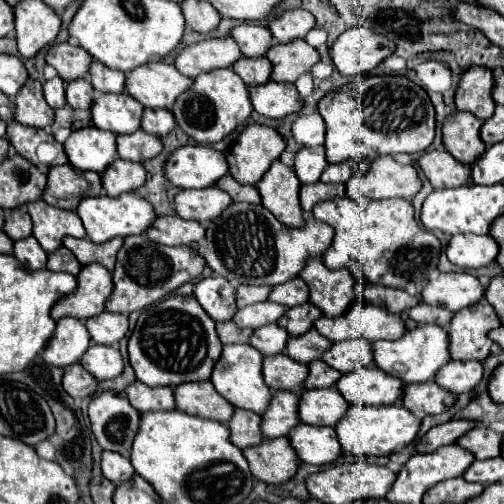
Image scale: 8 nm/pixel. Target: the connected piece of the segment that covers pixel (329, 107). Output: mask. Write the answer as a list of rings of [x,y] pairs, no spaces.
[[[368,76],[360,82],[346,84],[342,90],[324,96],[318,102],[318,112],[326,124],[326,160],[330,164],[338,164],[344,160],[362,160],[396,152],[424,152],[434,140],[434,106],[424,88],[408,80],[406,76]]]

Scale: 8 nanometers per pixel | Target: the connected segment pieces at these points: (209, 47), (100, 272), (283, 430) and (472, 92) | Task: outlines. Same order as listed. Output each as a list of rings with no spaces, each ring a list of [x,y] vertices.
[[[206,38],[184,46],[174,60],[176,70],[194,78],[214,68],[230,68],[240,58],[240,48],[232,38]]]
[[[86,264],[82,266],[80,274],[76,276],[78,286],[74,292],[62,296],[50,310],[54,320],[64,316],[74,316],[78,320],[88,320],[104,312],[104,302],[112,294],[112,276],[100,264]]]
[[[272,392],[268,410],[262,414],[262,436],[278,438],[288,436],[288,432],[300,422],[298,418],[298,396],[294,392]]]
[[[470,66],[456,88],[454,102],[458,110],[472,112],[476,118],[486,120],[494,114],[494,100],[492,100],[492,86],[494,76],[486,66]]]

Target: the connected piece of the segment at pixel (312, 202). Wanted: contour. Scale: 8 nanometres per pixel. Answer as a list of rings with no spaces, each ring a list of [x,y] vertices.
[[[316,182],[316,184],[302,184],[300,186],[300,204],[302,210],[306,214],[312,212],[312,208],[322,202],[322,200],[332,200],[338,196],[346,194],[346,186],[344,184],[324,184],[324,182]]]

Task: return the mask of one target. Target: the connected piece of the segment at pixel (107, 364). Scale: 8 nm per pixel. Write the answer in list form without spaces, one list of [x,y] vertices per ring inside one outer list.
[[[92,344],[88,352],[80,358],[80,364],[96,378],[96,380],[106,380],[106,378],[116,378],[124,370],[122,356],[118,348],[114,346],[102,346],[102,344]]]

